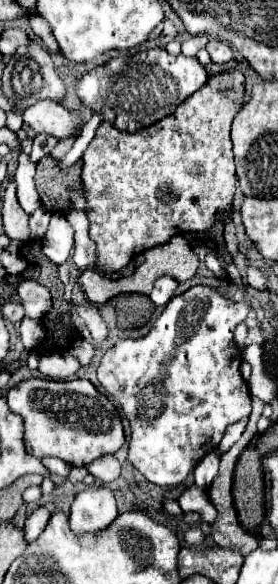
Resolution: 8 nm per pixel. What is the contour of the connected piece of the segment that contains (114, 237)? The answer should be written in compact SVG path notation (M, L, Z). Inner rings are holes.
M222 71L222 73L214 73L210 77L210 81L206 81L196 93L192 93L184 103L178 105L178 109L164 117L162 121L158 121L156 125L148 127L148 129L140 129L136 133L124 133L114 129L110 123L100 123L96 129L94 139L90 141L88 149L84 151L82 159L84 159L84 169L82 169L82 181L88 189L88 221L90 221L90 239L96 243L98 247L98 261L102 261L102 265L110 267L110 269L122 269L130 263L130 259L146 249L158 247L166 241L170 241L170 237L180 235L180 233L194 233L194 231L210 231L214 227L216 221L220 223L228 223L232 219L232 199L234 199L234 191L236 191L236 169L234 169L234 155L232 155L232 143L230 143L230 123L236 117L236 113L242 109L244 105L244 75L240 71ZM114 159L120 159L120 169L114 169ZM94 163L110 163L106 165L106 169L94 165Z

